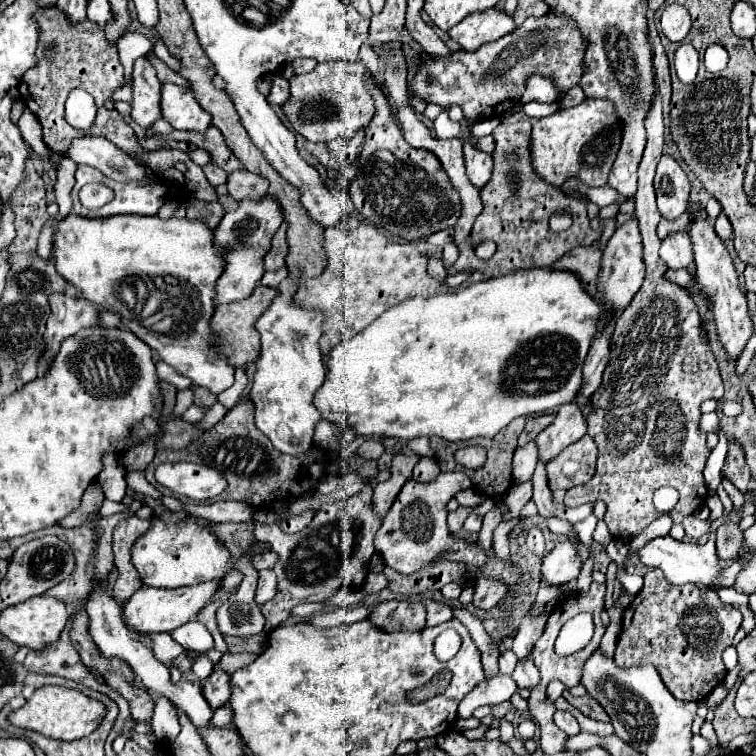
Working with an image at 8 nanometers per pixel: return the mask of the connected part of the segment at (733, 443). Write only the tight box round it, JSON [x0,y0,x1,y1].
[721,438,751,493]

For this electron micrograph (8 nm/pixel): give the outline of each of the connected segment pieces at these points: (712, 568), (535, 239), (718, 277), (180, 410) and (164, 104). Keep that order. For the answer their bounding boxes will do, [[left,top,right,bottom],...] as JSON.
[[637,515,727,587],[455,119,604,277],[689,207,753,359],[173,389,193,417],[161,83,211,131]]

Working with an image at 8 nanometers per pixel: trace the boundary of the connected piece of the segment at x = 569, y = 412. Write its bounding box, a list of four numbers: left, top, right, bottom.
[535,403,587,463]

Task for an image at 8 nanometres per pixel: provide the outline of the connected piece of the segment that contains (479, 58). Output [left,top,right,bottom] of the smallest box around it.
[407,13,587,121]

